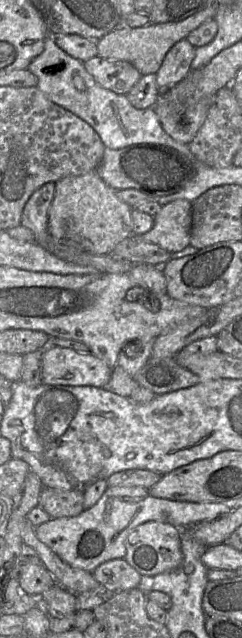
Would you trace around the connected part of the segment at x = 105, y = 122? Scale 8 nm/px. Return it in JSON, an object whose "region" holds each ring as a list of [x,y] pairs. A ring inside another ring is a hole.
{"region":[[[52,34],[45,40],[43,52],[37,56],[29,65],[29,70],[37,78],[37,88],[54,104],[73,113],[86,123],[99,135],[105,147],[108,149],[122,149],[125,147],[150,145],[150,141],[164,141],[171,146],[177,144],[188,146],[188,144],[178,142],[168,135],[162,128],[158,116],[153,107],[136,109],[127,99],[126,95],[116,94],[108,89],[101,87],[94,78],[86,71],[83,62],[69,56],[61,50],[55,43]]]}

